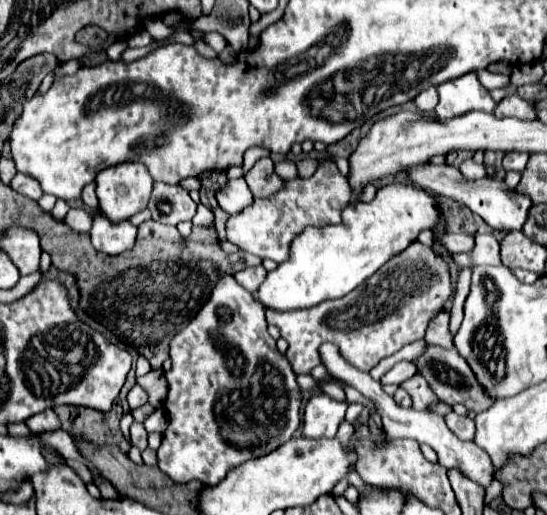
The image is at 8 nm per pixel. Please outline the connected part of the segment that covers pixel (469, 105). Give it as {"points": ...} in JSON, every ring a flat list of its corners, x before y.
{"points":[[476,73,462,75,460,79,450,79,450,83,438,85,438,105,434,115,438,119,450,119,454,115,464,115,466,111,494,111,496,103,484,85,478,81]]}

